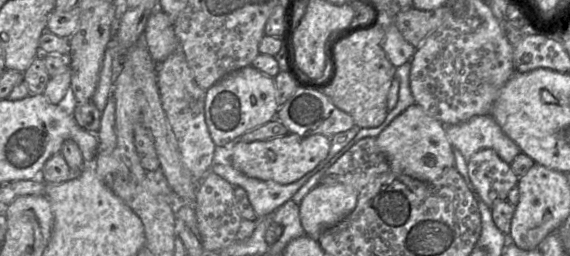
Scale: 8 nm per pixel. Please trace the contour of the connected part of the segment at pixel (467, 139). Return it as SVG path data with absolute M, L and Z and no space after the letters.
M491 115L475 116L459 124L446 125L445 130L452 147L459 150L466 160L481 149L493 149L510 165L521 151Z

